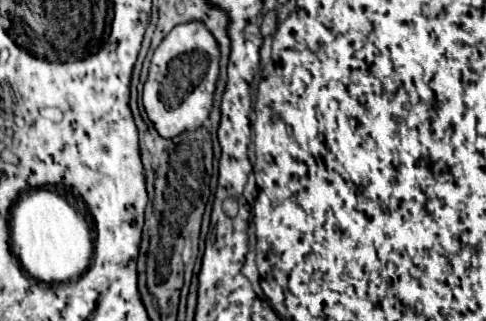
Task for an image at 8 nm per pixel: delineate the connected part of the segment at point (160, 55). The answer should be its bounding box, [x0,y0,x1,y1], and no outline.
[143,21,219,139]

